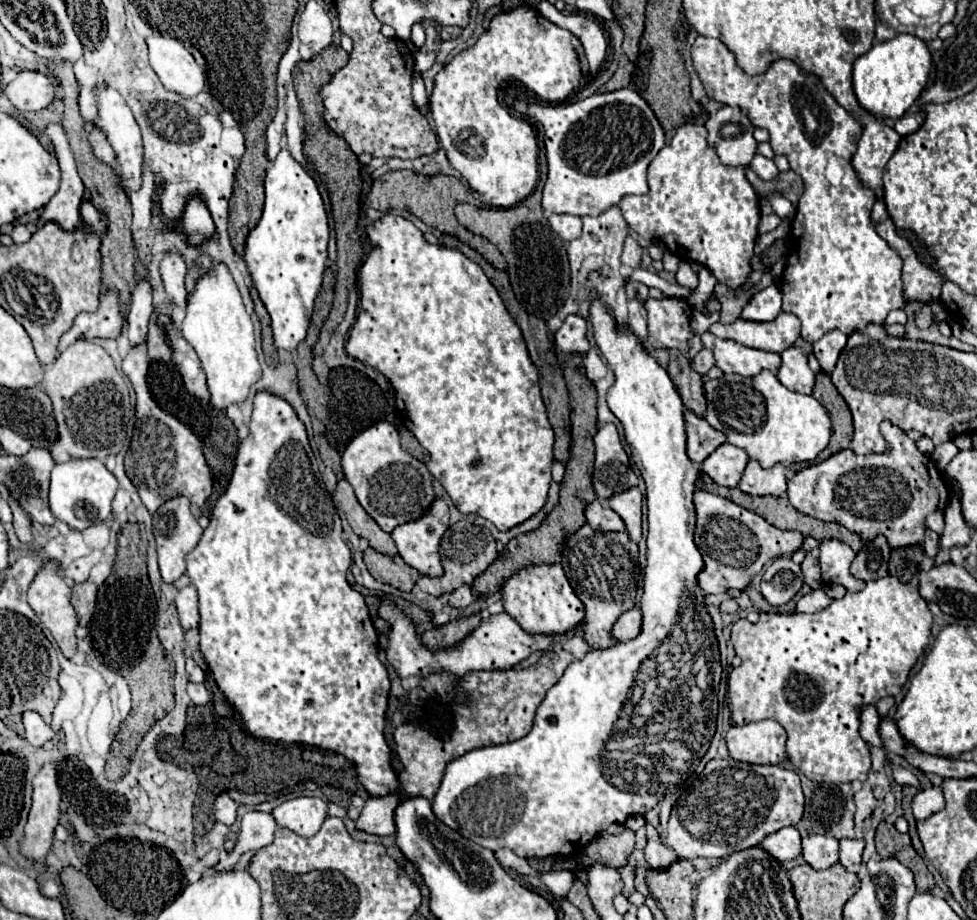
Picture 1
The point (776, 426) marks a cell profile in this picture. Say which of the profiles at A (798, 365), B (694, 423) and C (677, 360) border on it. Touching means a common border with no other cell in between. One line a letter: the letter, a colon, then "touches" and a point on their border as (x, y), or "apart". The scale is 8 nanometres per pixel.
A: touches (790, 388)
B: touches (716, 428)
C: touches (705, 397)

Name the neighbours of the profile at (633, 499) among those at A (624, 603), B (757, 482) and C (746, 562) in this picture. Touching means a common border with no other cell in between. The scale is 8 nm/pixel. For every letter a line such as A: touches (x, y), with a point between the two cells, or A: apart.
A: touches (630, 537)
B: apart
C: apart

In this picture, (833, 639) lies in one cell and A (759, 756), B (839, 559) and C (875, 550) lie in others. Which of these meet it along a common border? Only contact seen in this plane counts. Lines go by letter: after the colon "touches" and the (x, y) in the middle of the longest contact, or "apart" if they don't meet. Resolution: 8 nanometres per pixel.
A: touches (779, 724)
B: touches (856, 590)
C: touches (877, 579)

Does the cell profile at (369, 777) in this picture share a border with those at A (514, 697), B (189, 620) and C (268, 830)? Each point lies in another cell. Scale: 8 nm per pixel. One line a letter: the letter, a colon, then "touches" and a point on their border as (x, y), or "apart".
A: touches (391, 791)
B: touches (198, 601)
C: apart

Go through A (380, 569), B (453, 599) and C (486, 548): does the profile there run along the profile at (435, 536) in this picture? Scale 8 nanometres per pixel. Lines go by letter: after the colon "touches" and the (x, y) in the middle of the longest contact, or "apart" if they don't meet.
A: touches (409, 565)
B: apart
C: touches (440, 559)

